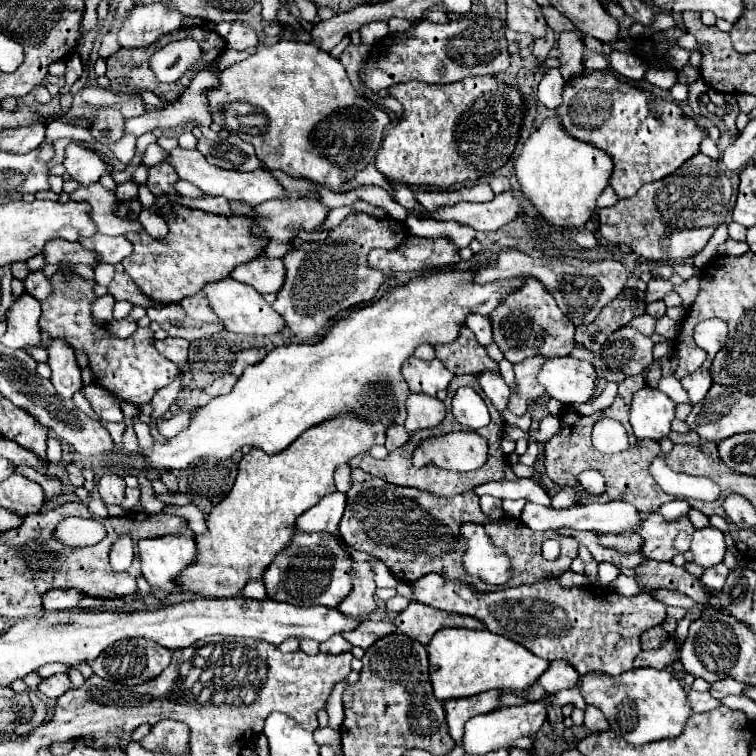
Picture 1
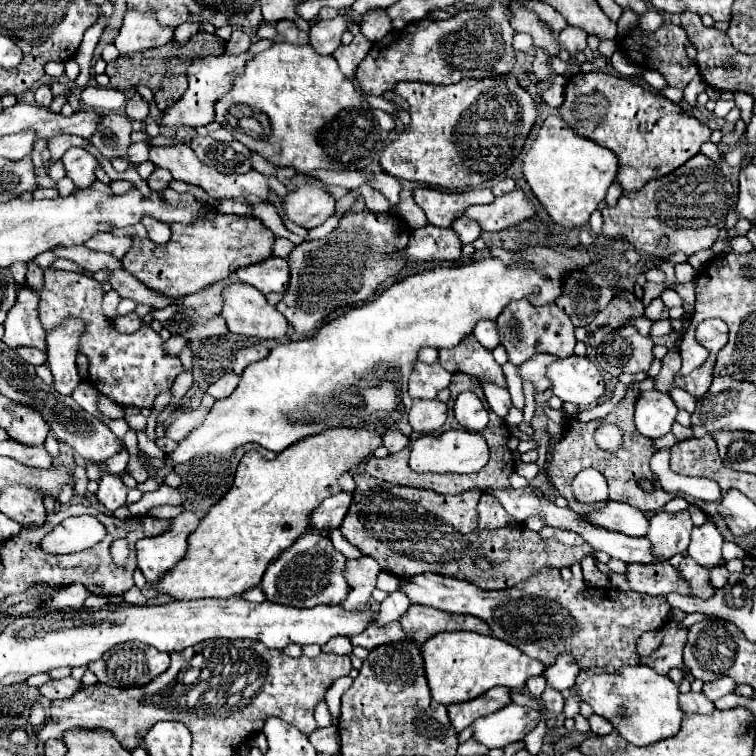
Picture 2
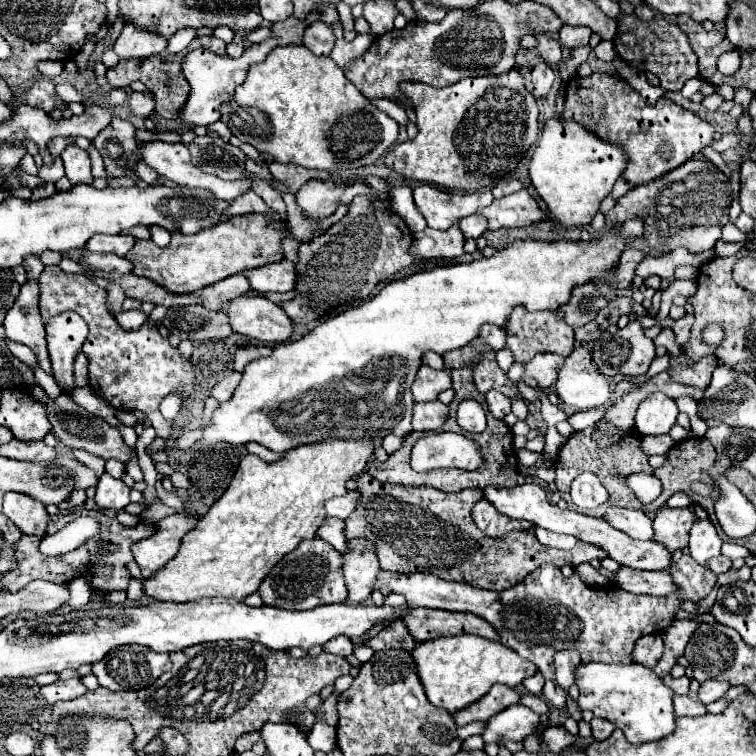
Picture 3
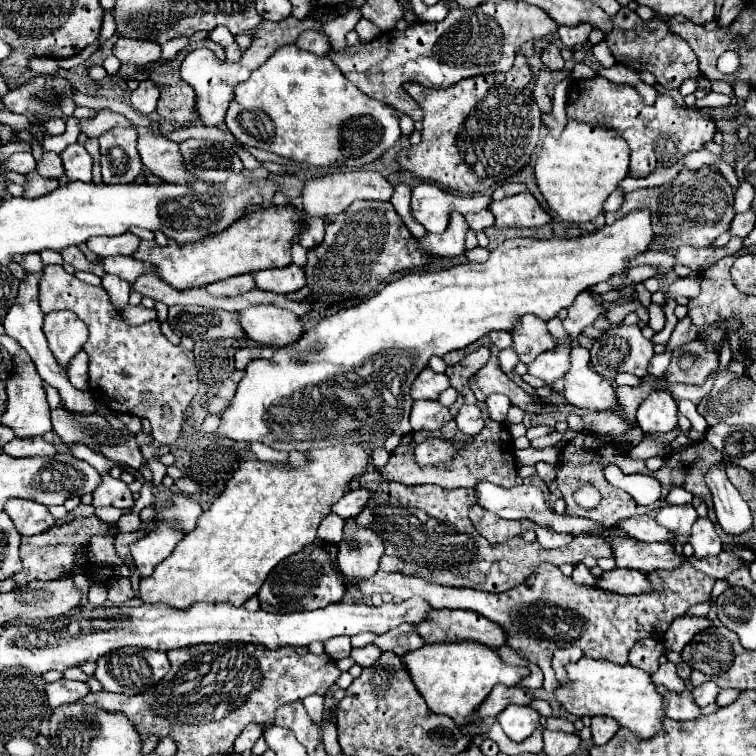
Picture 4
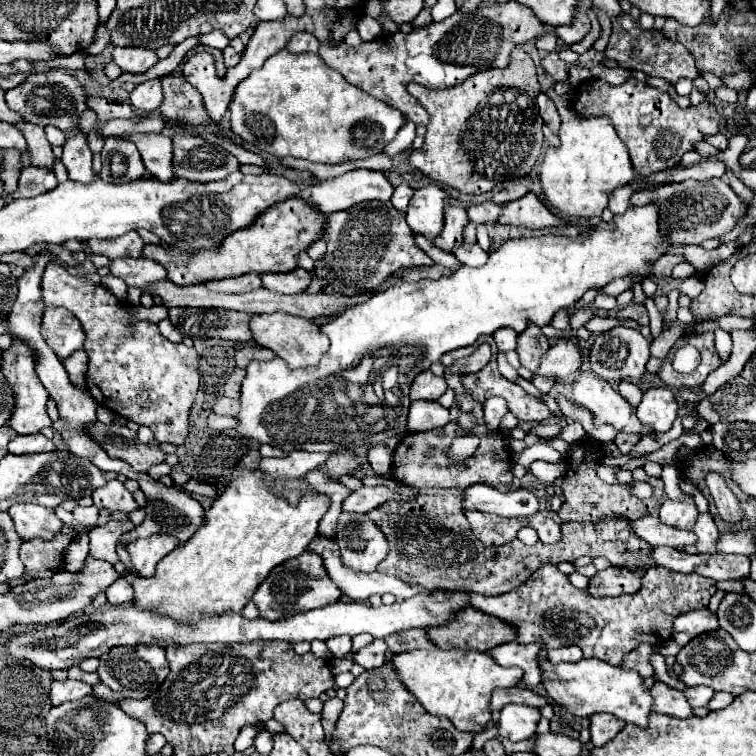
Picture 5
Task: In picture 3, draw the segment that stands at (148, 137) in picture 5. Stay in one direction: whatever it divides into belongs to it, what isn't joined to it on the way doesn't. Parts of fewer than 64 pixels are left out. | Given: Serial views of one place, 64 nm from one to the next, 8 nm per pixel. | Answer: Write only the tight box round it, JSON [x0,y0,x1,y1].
[140,140,252,200]

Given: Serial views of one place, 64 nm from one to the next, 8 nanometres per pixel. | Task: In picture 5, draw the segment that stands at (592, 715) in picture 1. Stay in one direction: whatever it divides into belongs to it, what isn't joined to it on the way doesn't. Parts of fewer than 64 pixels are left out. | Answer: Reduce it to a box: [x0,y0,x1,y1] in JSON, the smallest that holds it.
[590,714,624,746]

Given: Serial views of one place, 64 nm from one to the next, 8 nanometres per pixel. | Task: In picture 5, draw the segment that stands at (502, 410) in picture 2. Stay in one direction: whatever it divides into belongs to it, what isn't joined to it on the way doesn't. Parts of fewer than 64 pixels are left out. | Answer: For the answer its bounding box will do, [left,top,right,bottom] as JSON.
[482,398,508,432]

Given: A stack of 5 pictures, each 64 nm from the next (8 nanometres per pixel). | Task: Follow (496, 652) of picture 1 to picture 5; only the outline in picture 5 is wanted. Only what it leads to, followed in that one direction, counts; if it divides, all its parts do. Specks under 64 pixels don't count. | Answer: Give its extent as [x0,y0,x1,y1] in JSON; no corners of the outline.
[388,650,520,734]

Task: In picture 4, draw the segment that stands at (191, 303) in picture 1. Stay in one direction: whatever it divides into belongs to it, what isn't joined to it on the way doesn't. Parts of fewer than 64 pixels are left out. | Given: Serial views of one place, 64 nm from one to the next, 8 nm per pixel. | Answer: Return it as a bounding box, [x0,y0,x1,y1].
[206,274,256,296]

